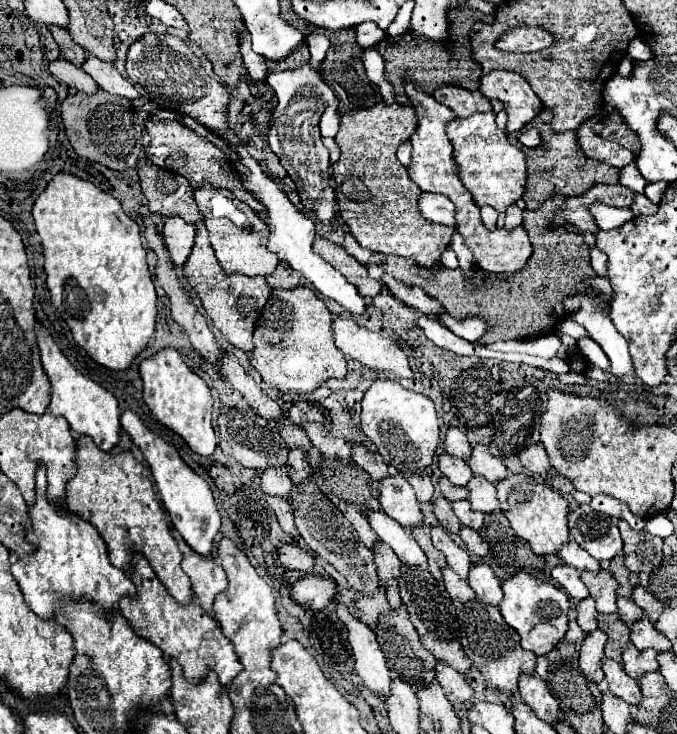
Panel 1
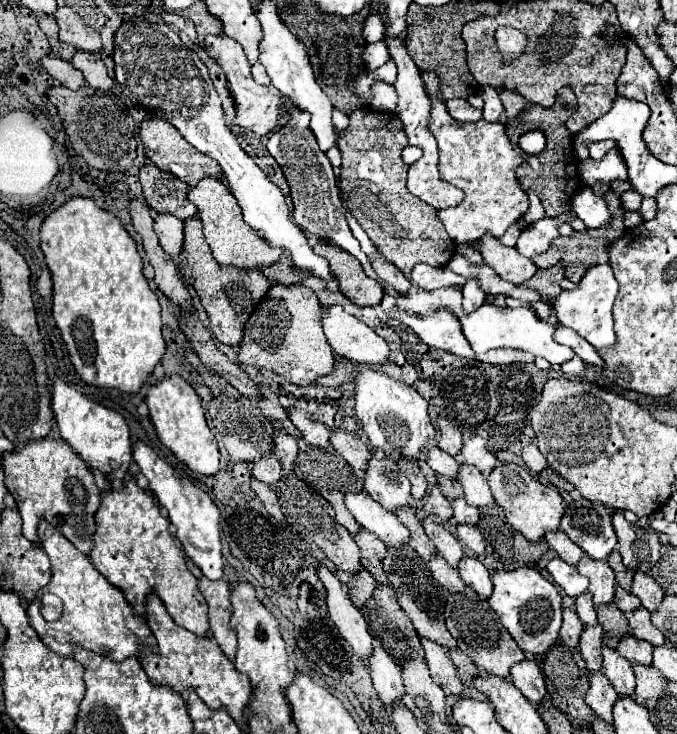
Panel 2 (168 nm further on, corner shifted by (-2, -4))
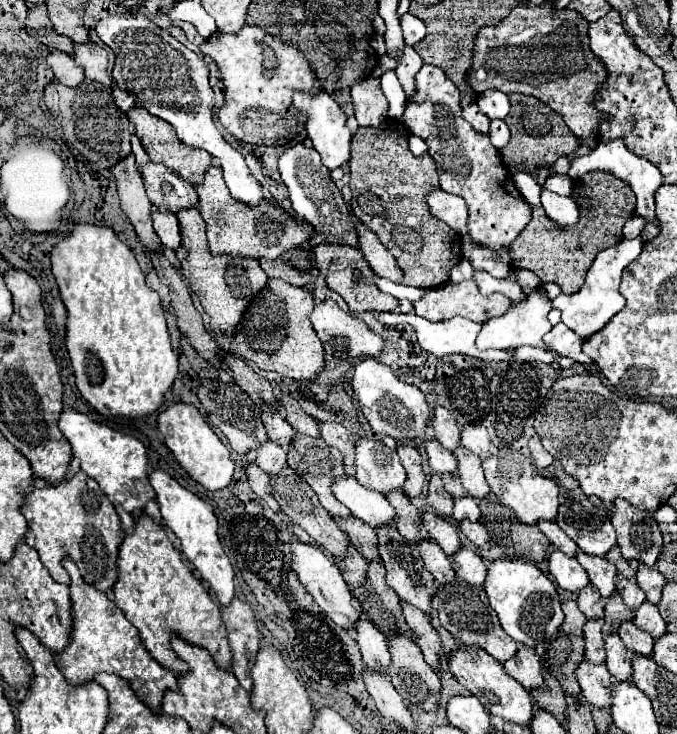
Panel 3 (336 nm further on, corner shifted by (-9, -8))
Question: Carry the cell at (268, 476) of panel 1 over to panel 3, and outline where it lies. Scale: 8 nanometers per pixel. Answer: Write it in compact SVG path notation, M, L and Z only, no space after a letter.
M267 440L267 442L263 442L259 448L257 448L257 464L269 474L269 476L273 476L275 472L279 472L279 470L283 470L285 466L287 466L287 448L285 446L281 446L281 444L277 444L277 442L271 442L271 440Z

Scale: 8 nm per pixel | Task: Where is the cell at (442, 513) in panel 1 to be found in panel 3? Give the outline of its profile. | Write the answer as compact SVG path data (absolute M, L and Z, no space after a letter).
M431 474L429 492L427 492L427 504L429 504L437 514L441 514L441 516L449 516L449 514L451 514L453 496L443 488L441 474Z

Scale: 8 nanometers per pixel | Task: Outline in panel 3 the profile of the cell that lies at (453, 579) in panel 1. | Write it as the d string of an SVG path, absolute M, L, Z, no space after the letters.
M423 538L419 544L419 554L425 564L425 568L433 574L433 578L441 584L455 580L455 572L451 570L451 560L447 554L439 548L439 544L431 538Z

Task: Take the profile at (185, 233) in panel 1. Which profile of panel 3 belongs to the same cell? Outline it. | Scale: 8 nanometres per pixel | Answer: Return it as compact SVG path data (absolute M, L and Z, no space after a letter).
M153 210L151 220L153 220L153 228L159 236L161 246L177 250L181 246L181 234L179 234L179 222L177 222L175 214Z

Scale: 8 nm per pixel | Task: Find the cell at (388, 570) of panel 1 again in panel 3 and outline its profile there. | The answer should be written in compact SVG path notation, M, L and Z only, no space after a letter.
M355 516L333 518L333 520L349 536L351 544L359 550L359 554L363 554L367 560L379 560L377 538L375 538L375 530L371 526L367 526L363 520L359 520Z

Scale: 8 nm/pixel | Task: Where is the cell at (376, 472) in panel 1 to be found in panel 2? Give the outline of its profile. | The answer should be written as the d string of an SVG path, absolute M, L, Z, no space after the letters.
M332 432L332 446L338 454L342 454L352 468L358 472L366 472L366 464L372 458L372 452L366 448L362 440L348 432Z

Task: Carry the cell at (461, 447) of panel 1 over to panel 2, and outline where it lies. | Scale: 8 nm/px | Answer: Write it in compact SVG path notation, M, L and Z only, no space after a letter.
M446 418L438 420L438 428L440 428L438 448L448 452L450 456L458 456L462 450L462 432L458 428L450 426L450 422Z

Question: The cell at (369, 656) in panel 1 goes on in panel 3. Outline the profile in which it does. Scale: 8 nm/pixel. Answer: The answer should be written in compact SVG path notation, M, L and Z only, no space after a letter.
M291 536L291 568L297 574L299 582L303 584L303 588L313 596L313 600L321 606L321 610L341 628L353 628L353 622L357 620L357 608L353 606L353 594L349 592L337 564L333 562L333 558L325 556L319 548L305 544L301 540L297 540L297 536Z

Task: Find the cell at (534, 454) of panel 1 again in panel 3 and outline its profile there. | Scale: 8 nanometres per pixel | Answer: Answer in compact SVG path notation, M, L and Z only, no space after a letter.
M533 436L529 440L529 450L531 450L531 458L533 458L533 464L537 468L547 468L551 462L553 462L553 456L543 448L541 440L537 436Z

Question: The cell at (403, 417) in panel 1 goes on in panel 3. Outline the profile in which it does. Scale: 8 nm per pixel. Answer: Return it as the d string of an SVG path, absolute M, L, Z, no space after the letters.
M363 358L355 364L351 384L353 384L355 400L361 408L361 414L367 418L375 434L377 432L381 436L389 434L395 438L395 442L401 442L401 444L409 444L423 436L431 410L425 402L425 394L417 386L401 382L389 366L377 362L375 358Z

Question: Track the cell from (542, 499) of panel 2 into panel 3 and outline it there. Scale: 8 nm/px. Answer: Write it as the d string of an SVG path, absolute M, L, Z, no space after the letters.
M507 450L503 456L491 454L487 460L483 460L483 470L485 470L485 478L487 478L487 484L491 486L493 494L505 506L513 508L517 512L519 520L523 520L523 524L533 526L539 520L555 520L557 506L559 506L559 502L557 502L559 488L553 480L539 476L527 456L523 456L517 450Z

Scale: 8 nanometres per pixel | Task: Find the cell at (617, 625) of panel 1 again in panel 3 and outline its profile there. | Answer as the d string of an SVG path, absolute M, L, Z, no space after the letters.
M615 592L611 598L605 600L605 632L617 632L623 620L631 620L633 612L623 604L623 598Z

